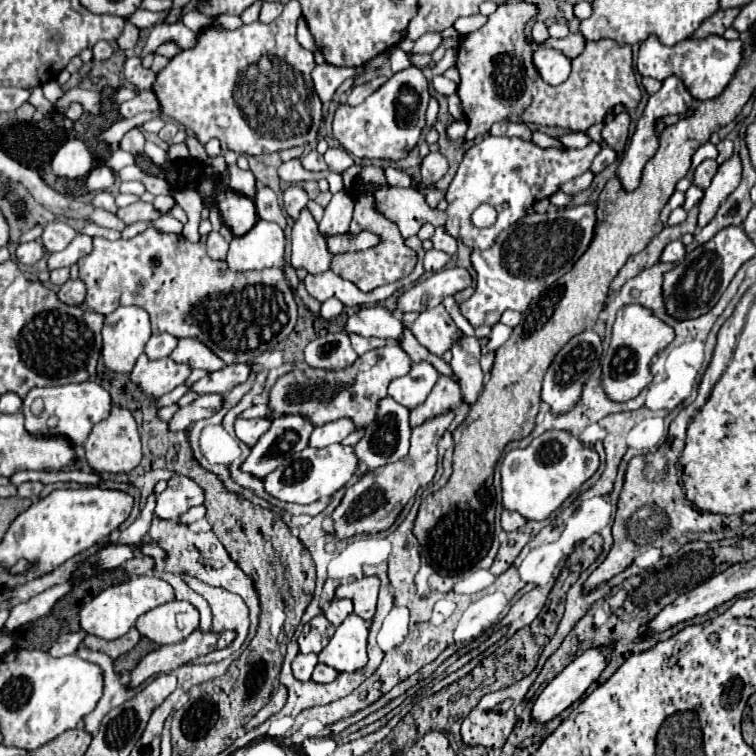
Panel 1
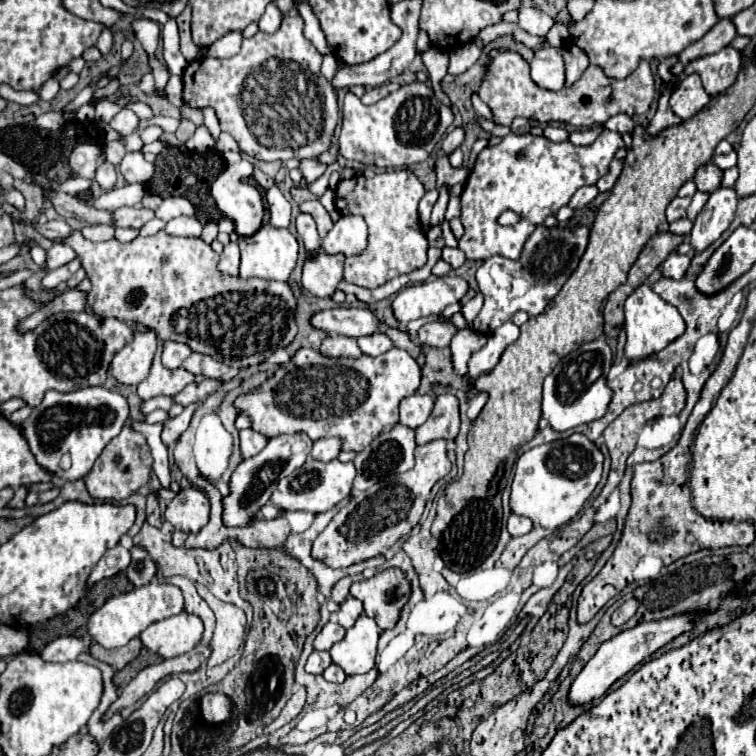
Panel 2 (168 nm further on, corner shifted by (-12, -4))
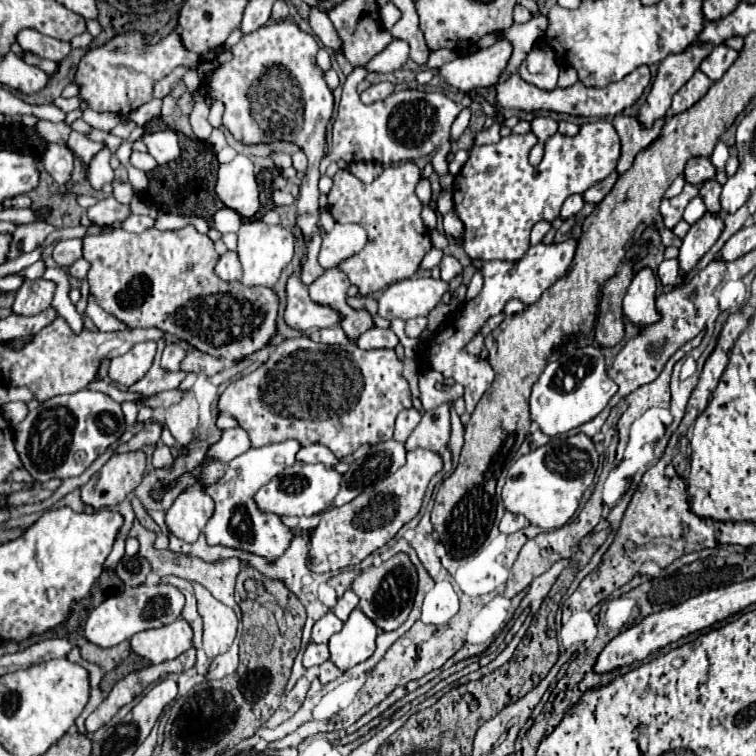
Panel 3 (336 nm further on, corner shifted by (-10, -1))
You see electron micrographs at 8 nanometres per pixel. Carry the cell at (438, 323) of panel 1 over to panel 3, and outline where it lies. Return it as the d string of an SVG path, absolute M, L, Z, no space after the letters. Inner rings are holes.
M414 317L414 319L408 319L406 321L406 335L410 339L418 339L422 335L422 331L426 329L426 317Z

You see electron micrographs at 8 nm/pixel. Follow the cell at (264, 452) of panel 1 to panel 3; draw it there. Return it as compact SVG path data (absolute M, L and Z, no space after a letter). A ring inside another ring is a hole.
M288 439L286 443L274 443L270 447L248 449L246 453L238 455L228 463L226 475L218 483L214 483L214 487L202 487L216 503L216 511L204 529L208 545L224 545L224 547L248 551L264 557L268 563L274 563L284 555L284 551L288 549L294 537L294 531L286 527L278 515L266 515L258 511L250 495L254 495L258 487L266 485L274 475L278 475L278 471L284 471L286 467L294 465L296 463L294 455L298 453L298 449L300 443L292 439Z

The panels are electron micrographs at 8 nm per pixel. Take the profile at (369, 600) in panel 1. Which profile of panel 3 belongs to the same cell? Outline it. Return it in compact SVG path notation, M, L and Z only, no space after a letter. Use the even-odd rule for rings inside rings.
M396 553L388 561L384 561L378 567L368 567L364 569L352 583L352 591L360 597L358 609L376 623L382 631L394 631L398 629L410 615L414 595L416 595L416 585L418 585L418 573L416 567L412 565L410 557L406 553Z

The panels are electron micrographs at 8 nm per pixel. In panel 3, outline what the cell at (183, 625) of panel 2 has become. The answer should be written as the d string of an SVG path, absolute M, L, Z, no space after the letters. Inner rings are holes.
M182 617L166 627L142 631L130 639L130 649L154 665L176 659L190 647L192 629Z

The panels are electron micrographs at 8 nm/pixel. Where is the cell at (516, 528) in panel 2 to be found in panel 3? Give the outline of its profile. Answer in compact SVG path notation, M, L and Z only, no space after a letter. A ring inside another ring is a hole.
M506 511L498 527L500 527L500 531L502 531L502 533L506 533L506 535L510 535L510 533L516 533L516 531L520 531L520 529L524 529L526 525L528 525L528 521L524 519L524 515L514 515L514 513L510 513L510 511Z

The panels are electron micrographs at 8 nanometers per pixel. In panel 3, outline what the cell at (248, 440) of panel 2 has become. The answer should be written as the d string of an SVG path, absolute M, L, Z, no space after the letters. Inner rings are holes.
M234 427L222 431L220 441L210 445L208 457L218 461L232 461L234 457L246 453L248 449L250 449L250 439L246 439L246 431L242 431L242 427Z

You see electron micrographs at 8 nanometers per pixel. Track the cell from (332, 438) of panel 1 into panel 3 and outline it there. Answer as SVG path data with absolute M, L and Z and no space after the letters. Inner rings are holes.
M320 443L310 445L310 447L302 447L296 453L296 461L302 461L302 463L322 463L326 467L338 463L338 459L334 459L334 453L328 447L322 447Z

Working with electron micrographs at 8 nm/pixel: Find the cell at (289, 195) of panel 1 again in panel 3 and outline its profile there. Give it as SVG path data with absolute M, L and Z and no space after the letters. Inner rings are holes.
M316 235L310 243L308 243L308 247L306 247L306 263L302 265L302 281L306 283L306 285L310 285L310 283L314 283L322 273L324 273L324 269L320 267L320 263L318 263L318 247L320 247L320 241L322 241L322 237L320 235Z

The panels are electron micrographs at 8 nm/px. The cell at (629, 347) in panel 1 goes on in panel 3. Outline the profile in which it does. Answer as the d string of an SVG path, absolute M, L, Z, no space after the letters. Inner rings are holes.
M650 267L640 269L624 297L624 315L638 327L658 321L656 311L656 277Z

